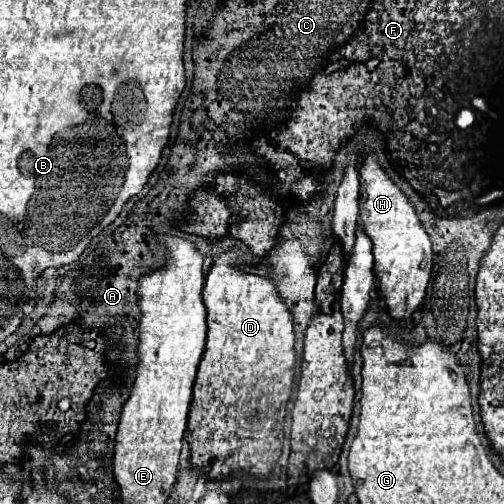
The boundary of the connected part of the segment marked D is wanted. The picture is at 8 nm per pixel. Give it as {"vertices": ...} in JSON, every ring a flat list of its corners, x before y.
{"vertices":[[235,246,225,250,211,266,203,300,207,306,207,346,199,362,189,412,191,464,203,468,209,478,227,478,233,470,245,468,255,476,267,476,283,448,283,418,293,386,295,350,293,350,293,314,277,292,277,282,269,276,257,276,237,268,243,252]]}

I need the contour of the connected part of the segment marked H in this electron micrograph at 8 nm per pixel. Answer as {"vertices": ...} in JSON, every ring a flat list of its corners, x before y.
{"vertices":[[367,154,359,170,363,180,359,194,359,222,365,226,373,242,375,274,387,302,387,310,395,320,407,320,425,296,425,288,433,268,431,240,415,212,409,196,387,176,375,154]]}

